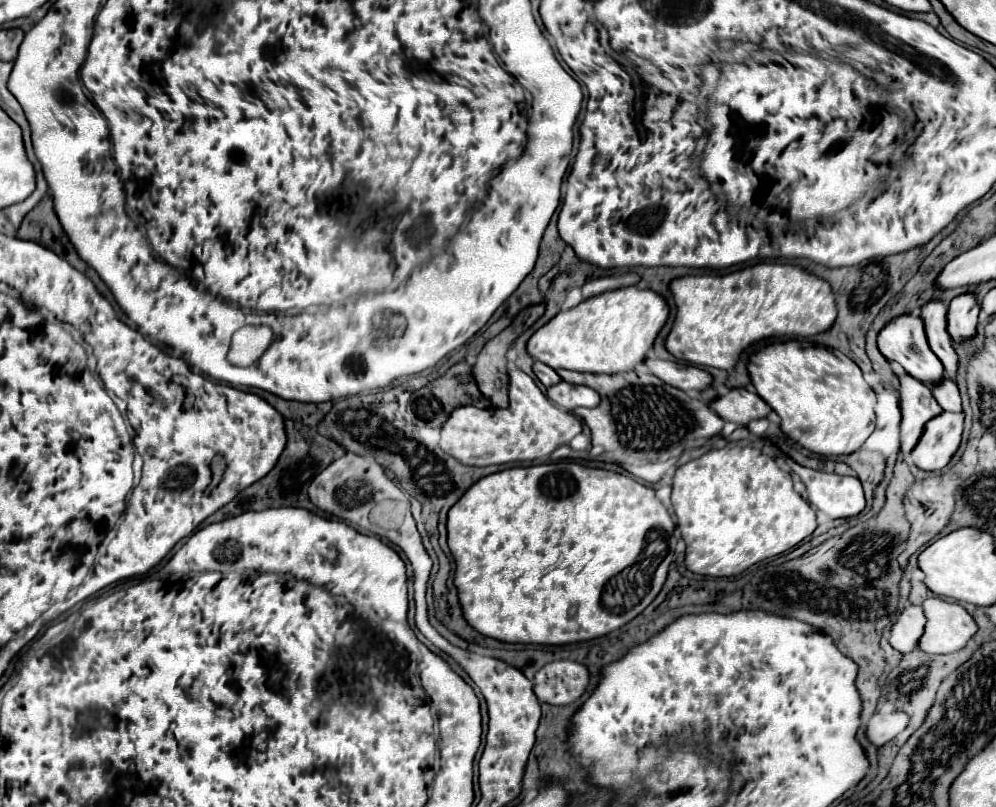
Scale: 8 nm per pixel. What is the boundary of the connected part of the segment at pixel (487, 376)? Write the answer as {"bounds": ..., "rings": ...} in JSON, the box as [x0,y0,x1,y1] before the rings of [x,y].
{"bounds":[474,305,544,409],"rings":[[[532,305],[520,311],[510,327],[506,327],[500,335],[490,339],[484,349],[478,355],[478,361],[474,365],[474,379],[478,383],[478,389],[492,401],[494,407],[506,409],[508,407],[508,369],[506,369],[506,351],[510,349],[512,341],[522,335],[540,315],[544,313],[544,307]]]}

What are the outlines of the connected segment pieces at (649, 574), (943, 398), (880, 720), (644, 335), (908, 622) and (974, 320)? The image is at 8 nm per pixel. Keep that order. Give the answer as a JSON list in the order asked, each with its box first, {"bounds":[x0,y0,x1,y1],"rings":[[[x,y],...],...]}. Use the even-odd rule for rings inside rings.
[{"bounds":[448,461,676,645],"rings":[[[558,461],[558,463],[548,463],[548,465],[512,467],[512,469],[504,469],[500,473],[482,477],[462,495],[462,499],[448,513],[448,547],[456,561],[454,585],[458,589],[464,617],[478,633],[498,639],[498,641],[506,641],[506,643],[568,645],[568,643],[604,637],[606,633],[620,629],[622,625],[632,621],[636,615],[640,615],[662,589],[668,567],[672,563],[672,555],[674,555],[674,541],[672,541],[674,527],[676,525],[674,525],[670,513],[666,511],[662,501],[656,497],[652,487],[646,487],[646,485],[634,481],[632,477],[618,475],[614,471],[584,467],[574,461]],[[658,529],[664,533],[664,539],[668,539],[670,543],[664,545],[666,551],[662,551],[660,555],[648,555],[648,553],[644,553],[648,535],[650,535],[650,531],[658,531]]]},{"bounds":[932,379,962,413],"rings":[[[944,379],[940,385],[932,387],[936,401],[940,403],[940,407],[944,411],[952,411],[952,413],[962,413],[962,401],[960,401],[960,391],[954,383],[950,383],[948,379]]]},{"bounds":[866,711,910,747],"rings":[[[898,711],[898,713],[890,713],[890,715],[882,715],[882,713],[876,713],[870,721],[868,721],[868,729],[866,729],[866,735],[868,739],[882,747],[884,743],[892,741],[900,731],[904,731],[904,727],[908,727],[910,723],[910,715],[904,713],[904,711]]]},{"bounds":[528,287,668,375],"rings":[[[638,287],[616,289],[558,313],[530,337],[528,353],[552,369],[598,375],[626,373],[646,361],[666,319],[668,305],[658,293],[650,289],[640,291]]]},{"bounds":[890,605,926,655],"rings":[[[914,605],[906,607],[898,617],[896,625],[892,627],[890,645],[904,655],[916,651],[920,637],[924,635],[924,625],[926,625],[926,615],[922,607],[914,607]]]},{"bounds":[948,295,980,343],"rings":[[[960,295],[950,303],[948,309],[948,333],[954,343],[962,343],[966,339],[976,337],[980,307],[974,295]]]}]

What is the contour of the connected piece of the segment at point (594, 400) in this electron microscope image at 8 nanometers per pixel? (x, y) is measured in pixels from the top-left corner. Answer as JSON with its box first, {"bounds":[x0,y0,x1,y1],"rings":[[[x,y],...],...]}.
{"bounds":[546,381,600,411],"rings":[[[566,381],[548,387],[546,395],[552,403],[568,411],[574,411],[576,407],[598,407],[600,403],[600,395],[594,389],[584,385],[570,385]]]}

